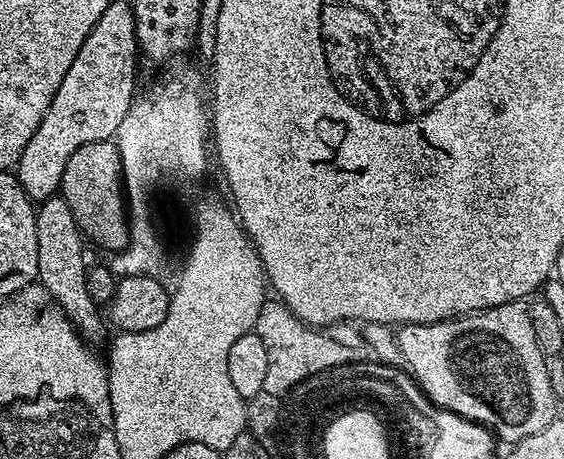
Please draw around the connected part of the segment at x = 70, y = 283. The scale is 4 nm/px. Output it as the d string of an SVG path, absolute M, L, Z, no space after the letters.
M60 196L43 200L34 212L36 217L36 265L38 266L37 282L46 288L51 300L61 307L62 312L70 318L70 324L75 331L91 345L97 345L105 337L102 328L104 315L100 312L99 304L88 297L88 281L86 280L87 240L78 227L76 217L72 217L72 209Z

